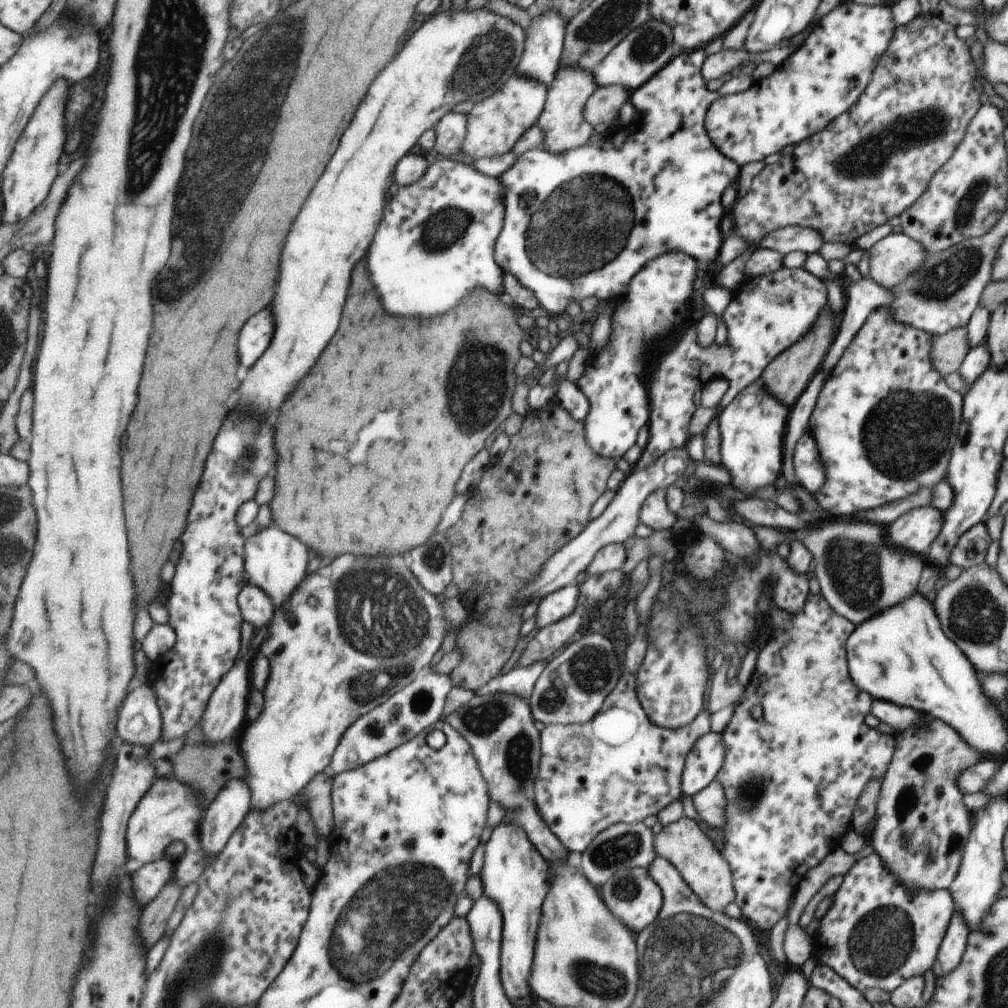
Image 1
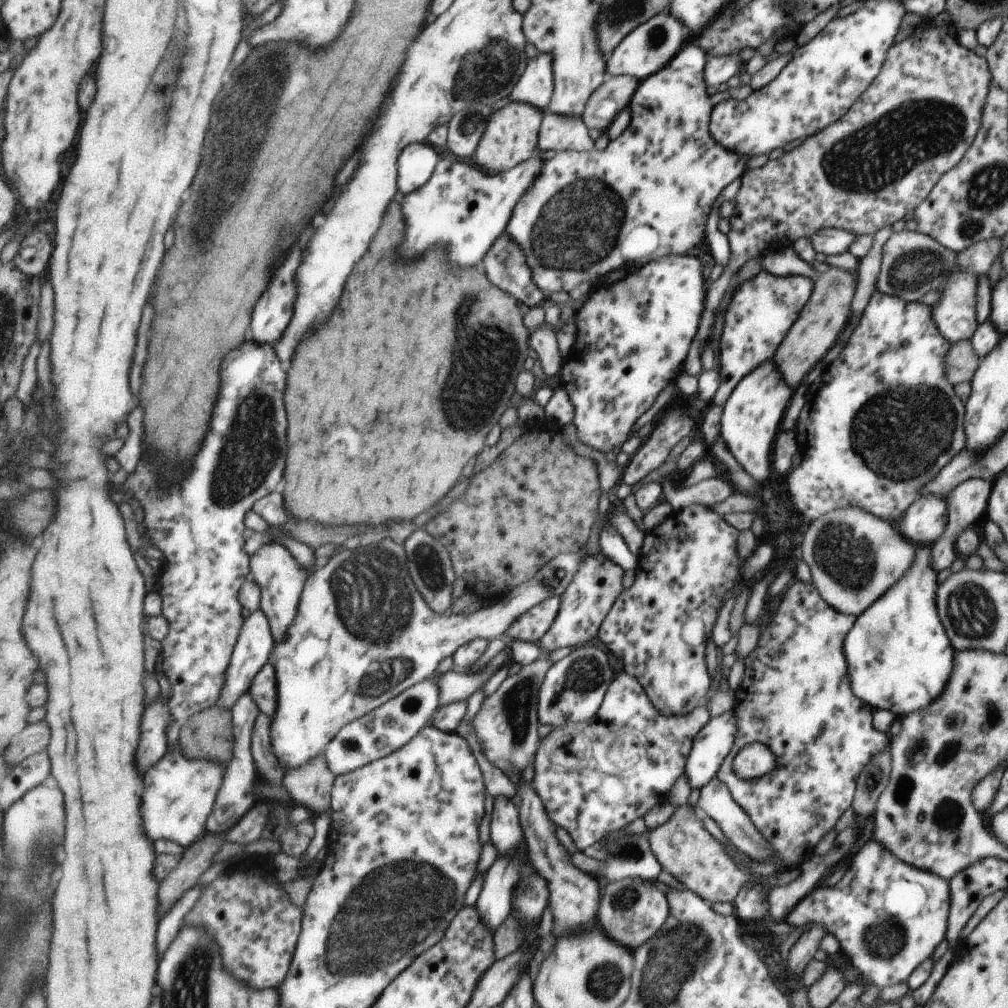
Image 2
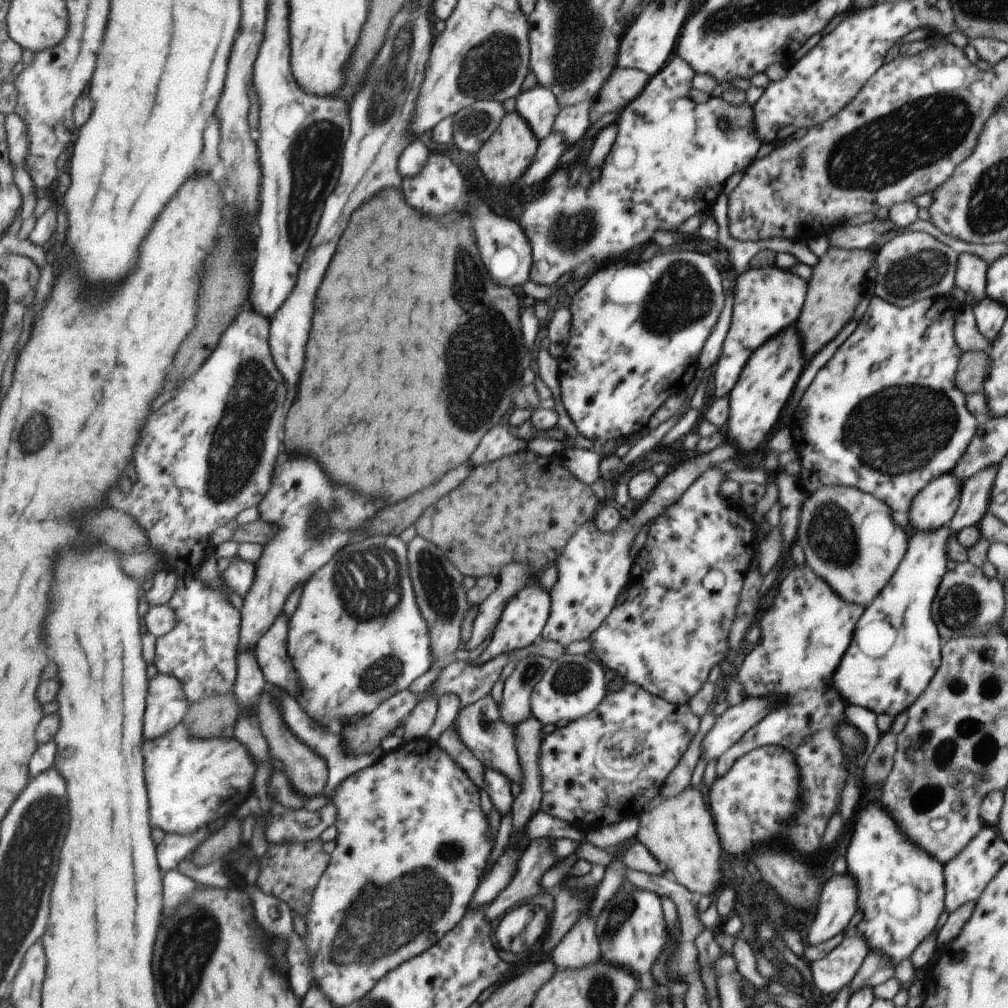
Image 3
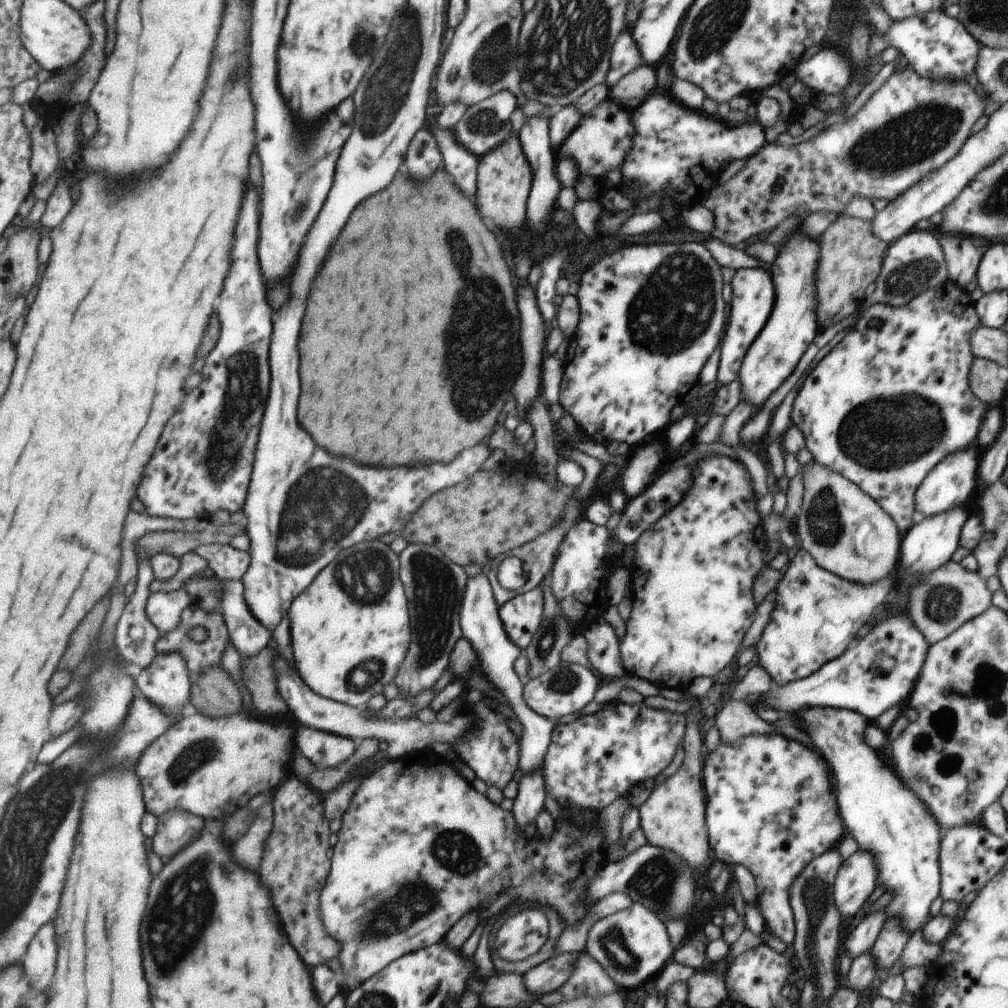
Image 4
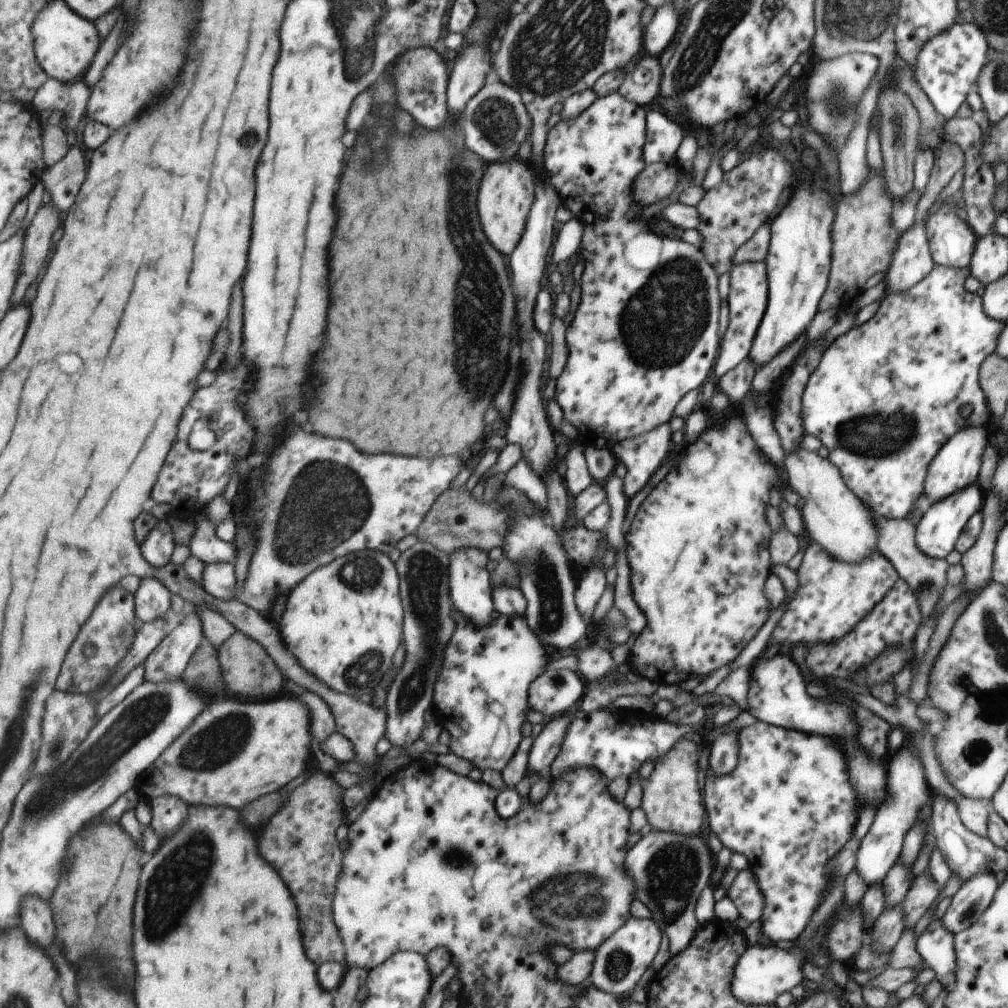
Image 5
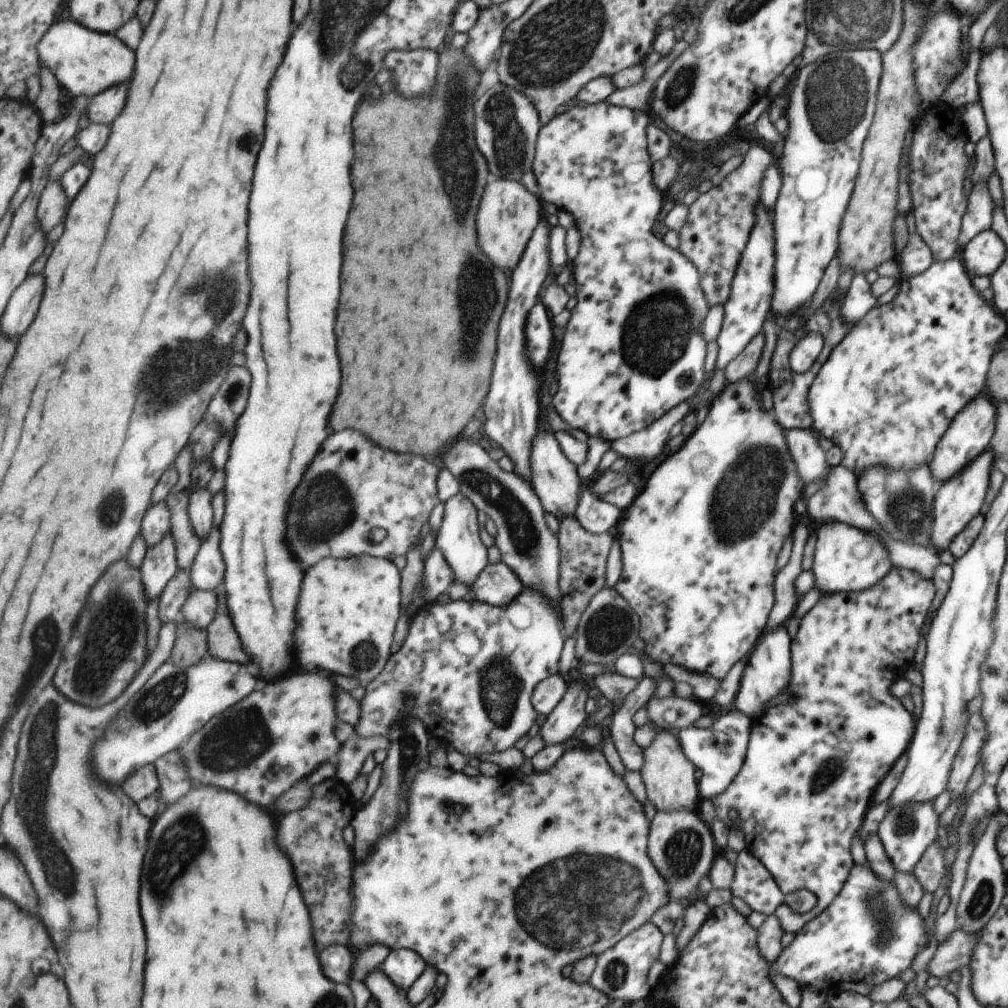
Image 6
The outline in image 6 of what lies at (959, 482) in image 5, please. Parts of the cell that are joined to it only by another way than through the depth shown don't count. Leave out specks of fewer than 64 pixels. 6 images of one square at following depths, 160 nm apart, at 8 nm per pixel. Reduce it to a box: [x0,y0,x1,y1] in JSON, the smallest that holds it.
[928,396,995,483]

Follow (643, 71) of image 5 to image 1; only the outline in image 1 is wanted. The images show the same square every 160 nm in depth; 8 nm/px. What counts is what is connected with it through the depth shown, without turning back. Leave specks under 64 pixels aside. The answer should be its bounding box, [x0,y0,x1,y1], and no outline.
[583,84,630,127]

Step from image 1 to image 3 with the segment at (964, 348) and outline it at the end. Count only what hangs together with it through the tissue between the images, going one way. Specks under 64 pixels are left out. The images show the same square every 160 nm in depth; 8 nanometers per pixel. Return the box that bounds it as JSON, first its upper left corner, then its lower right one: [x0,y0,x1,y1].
[957,350,988,394]

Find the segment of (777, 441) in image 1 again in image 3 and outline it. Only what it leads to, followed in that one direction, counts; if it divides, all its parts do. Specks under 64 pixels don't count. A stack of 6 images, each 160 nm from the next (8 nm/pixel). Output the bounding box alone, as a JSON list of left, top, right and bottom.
[723,324,805,452]

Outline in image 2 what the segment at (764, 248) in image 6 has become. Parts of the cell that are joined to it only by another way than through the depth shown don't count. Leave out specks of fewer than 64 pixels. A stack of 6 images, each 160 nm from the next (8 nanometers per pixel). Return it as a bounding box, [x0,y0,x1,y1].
[711,270,814,406]

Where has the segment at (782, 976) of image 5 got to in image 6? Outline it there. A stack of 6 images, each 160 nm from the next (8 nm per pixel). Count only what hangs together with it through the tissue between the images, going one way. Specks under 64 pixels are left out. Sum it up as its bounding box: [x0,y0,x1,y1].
[769,862,930,997]

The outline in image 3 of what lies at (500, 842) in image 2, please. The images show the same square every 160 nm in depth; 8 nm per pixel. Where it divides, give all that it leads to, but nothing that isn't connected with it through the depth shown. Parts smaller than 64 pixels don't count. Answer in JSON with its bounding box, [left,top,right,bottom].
[484,768,516,816]

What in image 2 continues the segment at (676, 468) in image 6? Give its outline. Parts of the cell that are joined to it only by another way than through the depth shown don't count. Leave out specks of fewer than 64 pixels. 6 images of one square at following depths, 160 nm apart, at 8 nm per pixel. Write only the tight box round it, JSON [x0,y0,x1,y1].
[594,504,741,716]

